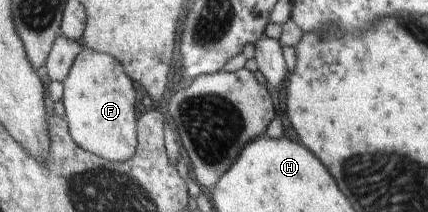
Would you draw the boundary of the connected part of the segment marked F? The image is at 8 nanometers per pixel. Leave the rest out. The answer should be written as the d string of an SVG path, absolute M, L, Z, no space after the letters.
M86 46L76 58L70 75L66 77L63 85L62 101L66 111L65 117L69 121L70 133L77 145L112 163L130 161L136 155L139 144L136 103L139 103L140 99L134 87L133 78L126 73L122 61L118 61L108 53L94 51Z

